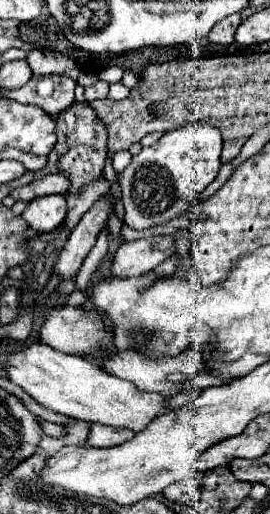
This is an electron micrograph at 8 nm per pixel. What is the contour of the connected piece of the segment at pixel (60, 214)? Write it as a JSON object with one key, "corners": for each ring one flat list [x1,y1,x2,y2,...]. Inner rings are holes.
{"corners":[[46,195,32,199,24,213,24,221,38,233,50,233,62,225,66,217,66,199,64,195]]}

